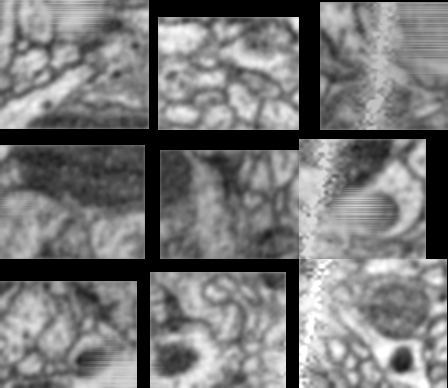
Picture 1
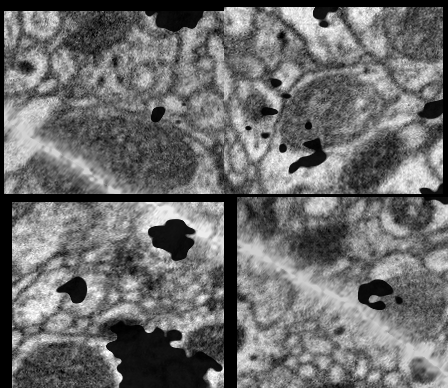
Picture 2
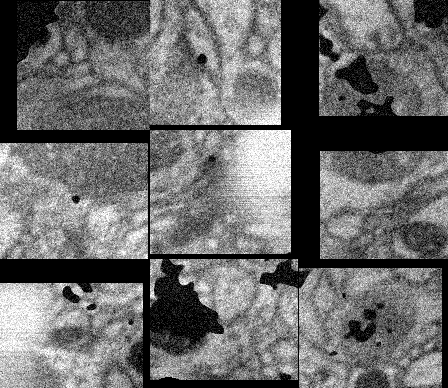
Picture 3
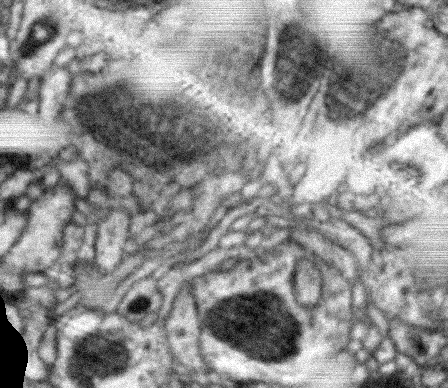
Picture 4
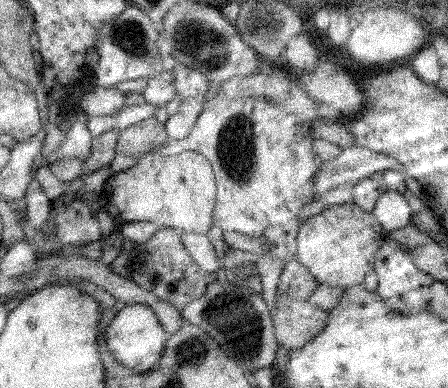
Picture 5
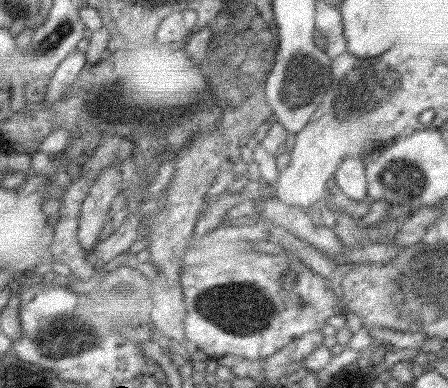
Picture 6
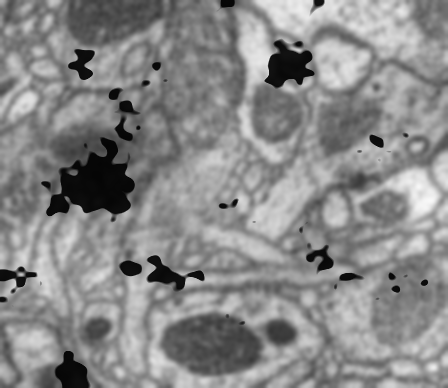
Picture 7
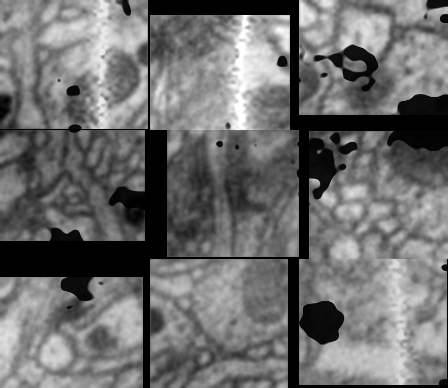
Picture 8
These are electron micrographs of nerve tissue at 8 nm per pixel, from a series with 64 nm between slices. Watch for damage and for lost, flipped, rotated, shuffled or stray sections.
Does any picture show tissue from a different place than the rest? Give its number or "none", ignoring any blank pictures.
5

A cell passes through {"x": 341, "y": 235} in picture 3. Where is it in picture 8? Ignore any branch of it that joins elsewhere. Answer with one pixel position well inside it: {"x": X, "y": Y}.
{"x": 55, "y": 353}

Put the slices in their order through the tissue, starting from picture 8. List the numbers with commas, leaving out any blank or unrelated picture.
8, 7, 6, 4, 3, 2, 1

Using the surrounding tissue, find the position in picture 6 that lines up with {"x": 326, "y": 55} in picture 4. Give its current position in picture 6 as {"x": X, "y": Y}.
{"x": 329, "y": 78}

